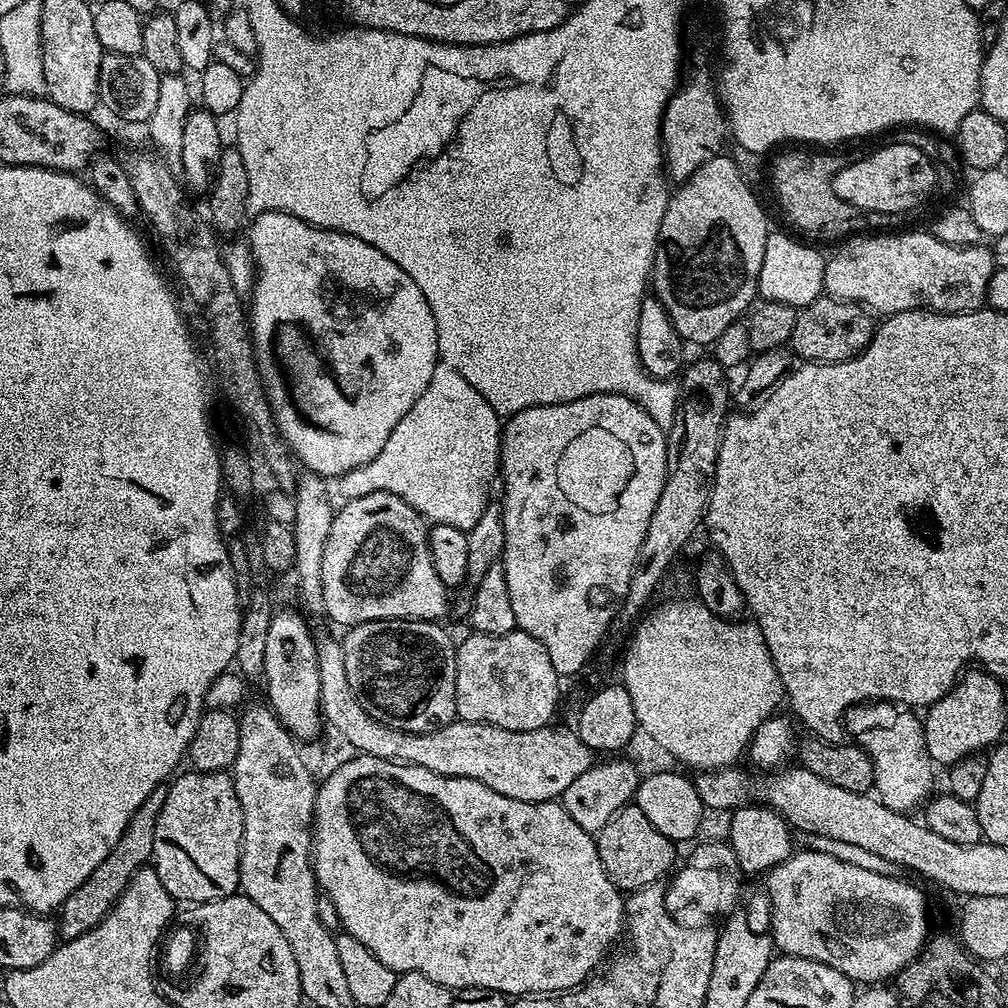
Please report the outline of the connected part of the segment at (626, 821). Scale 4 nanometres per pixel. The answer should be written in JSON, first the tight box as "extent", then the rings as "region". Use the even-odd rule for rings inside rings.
{"extent":[595,802,677,894],"region":[[[634,802],[618,810],[618,814],[614,814],[614,818],[610,818],[610,822],[606,822],[606,826],[602,826],[602,830],[595,833],[595,837],[598,858],[602,858],[602,866],[610,882],[614,882],[616,888],[628,894],[635,892],[637,888],[663,881],[663,876],[667,877],[677,863],[677,845],[670,838],[666,838],[666,834],[658,834],[658,830],[650,826],[646,814],[642,814],[642,810],[638,810]]]}

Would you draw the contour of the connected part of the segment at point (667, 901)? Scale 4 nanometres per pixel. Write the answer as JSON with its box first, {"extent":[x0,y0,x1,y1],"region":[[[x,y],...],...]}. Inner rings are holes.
{"extent":[664,839,742,918],"region":[[[723,839],[720,840],[712,840],[709,844],[697,843],[697,848],[689,854],[688,861],[675,869],[671,877],[672,885],[667,885],[664,894],[664,904],[669,912],[681,914],[680,912],[686,911],[687,908],[696,907],[712,916],[724,918],[737,907],[736,899],[740,896],[742,879],[740,863],[732,845]]]}

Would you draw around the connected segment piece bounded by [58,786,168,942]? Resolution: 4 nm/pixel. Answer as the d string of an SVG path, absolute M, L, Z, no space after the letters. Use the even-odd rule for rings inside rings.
M164 786L153 790L150 798L146 798L146 802L142 802L142 806L138 806L138 810L134 810L134 818L130 818L122 838L118 838L118 842L114 846L114 850L110 850L110 854L106 854L106 858L102 858L102 862L98 862L98 870L94 870L94 874L90 874L90 878L86 878L86 882L82 882L82 886L78 886L78 890L74 890L74 894L67 896L60 905L58 936L61 941L67 942L78 938L90 931L98 922L102 922L102 918L106 918L109 910L116 905L116 899L123 894L124 887L128 884L132 873L151 861L154 850L154 826L158 826L158 814L166 802L167 793L167 787Z

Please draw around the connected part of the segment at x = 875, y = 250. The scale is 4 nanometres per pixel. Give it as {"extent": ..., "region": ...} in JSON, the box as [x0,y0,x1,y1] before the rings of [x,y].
{"extent":[824,231,994,314],"region":[[[931,231],[900,232],[897,236],[874,236],[864,234],[864,244],[856,248],[856,239],[847,239],[848,252],[835,251],[824,266],[825,291],[837,299],[853,300],[863,304],[873,313],[891,314],[905,312],[911,308],[925,308],[933,312],[976,312],[985,307],[990,278],[994,271],[991,247],[983,243],[965,248],[938,242]]]}

